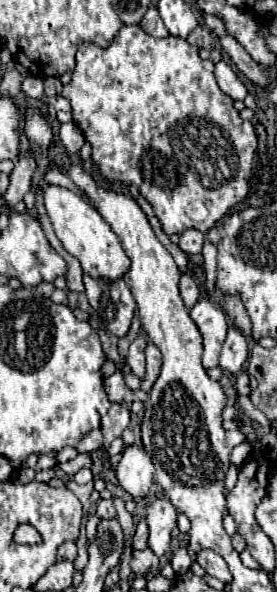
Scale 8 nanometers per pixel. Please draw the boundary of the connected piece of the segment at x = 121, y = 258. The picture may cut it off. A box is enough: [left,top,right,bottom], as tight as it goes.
[44,185,130,281]

